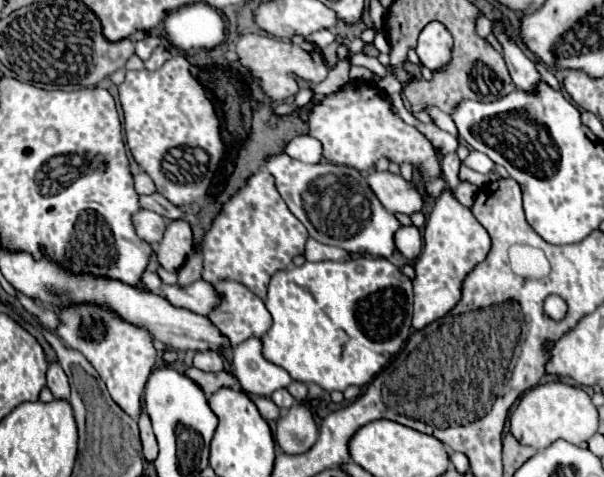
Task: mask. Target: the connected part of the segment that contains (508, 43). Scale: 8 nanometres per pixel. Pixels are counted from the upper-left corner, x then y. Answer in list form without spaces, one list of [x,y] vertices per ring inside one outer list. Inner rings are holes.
[[[500,23],[494,25],[494,33],[504,47],[504,59],[506,59],[506,65],[508,65],[508,71],[510,71],[510,77],[512,77],[514,85],[518,89],[526,91],[526,93],[536,93],[536,89],[542,81],[542,75],[538,73],[536,63],[532,59],[528,59],[522,53],[522,49],[502,33]]]

